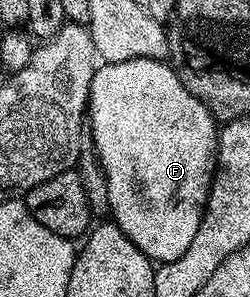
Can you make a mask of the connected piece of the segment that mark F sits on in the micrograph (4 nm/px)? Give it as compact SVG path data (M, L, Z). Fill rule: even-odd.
M132 58L126 62L105 62L95 72L89 89L89 105L87 119L94 134L94 148L97 150L98 160L106 176L107 192L109 193L109 211L112 221L132 240L135 245L154 263L174 262L191 248L191 240L195 240L195 232L201 227L201 217L205 215L205 202L209 198L209 188L213 184L215 163L217 160L217 139L219 126L213 113L208 110L177 78L177 71L168 61L158 58Z

